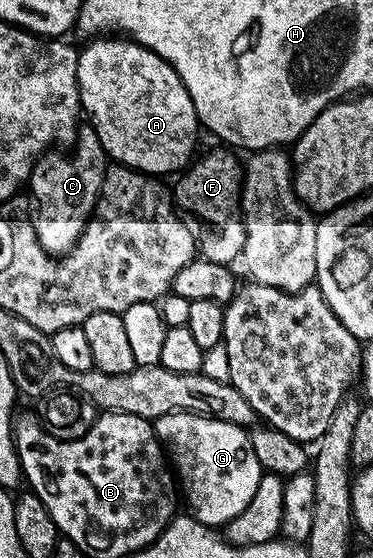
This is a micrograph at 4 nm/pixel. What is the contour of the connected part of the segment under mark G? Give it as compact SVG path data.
M174 411L154 420L159 442L169 452L177 472L181 491L187 494L190 514L208 527L225 525L241 509L253 501L259 478L265 470L257 461L248 432L242 427L213 419L210 415L194 415L192 411Z

